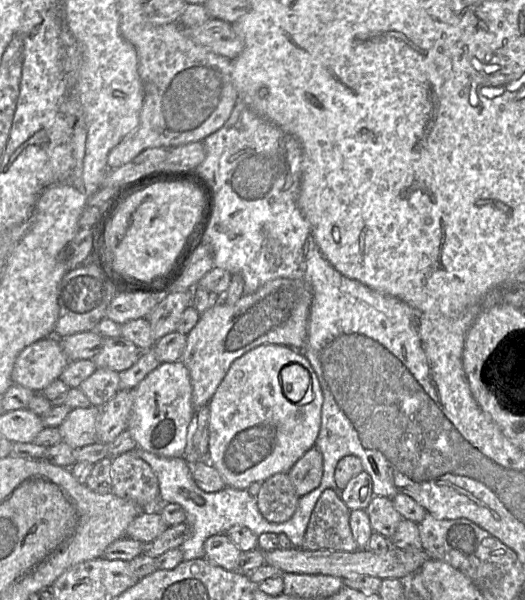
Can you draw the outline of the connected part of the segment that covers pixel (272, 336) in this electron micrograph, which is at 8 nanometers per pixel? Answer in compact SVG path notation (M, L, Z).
M278 278L272 281L267 282L263 286L261 286L256 292L252 294L244 294L237 302L233 304L227 304L223 301L219 301L216 305L206 310L204 313L200 315L200 318L197 324L193 327L193 329L187 335L187 344L184 349L184 352L181 356L181 361L188 369L191 385L192 385L192 404L194 406L195 413L201 407L208 405L213 394L218 388L219 384L225 377L228 372L231 364L240 356L248 352L249 350L262 345L262 344L280 344L285 346L290 346L292 348L303 350L306 346L308 339L308 322L309 322L309 314L311 303L313 299L313 292L310 285L302 279L288 279L288 278Z

